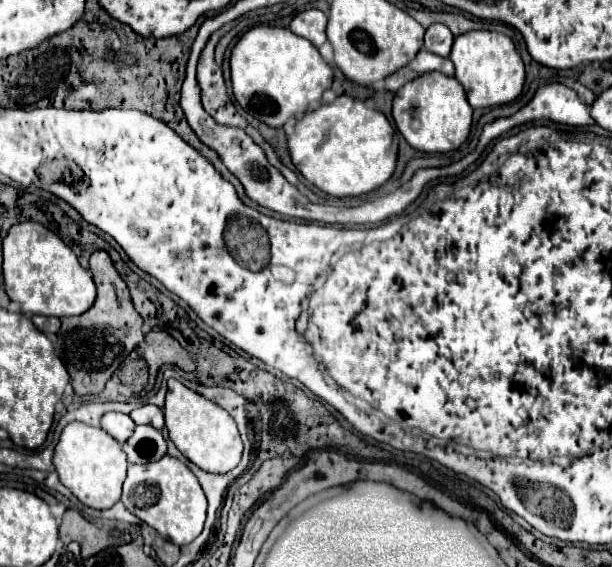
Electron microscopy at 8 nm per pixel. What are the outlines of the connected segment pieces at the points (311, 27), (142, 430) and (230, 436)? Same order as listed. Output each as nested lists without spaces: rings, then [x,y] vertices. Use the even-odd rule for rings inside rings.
[[[308,9],[308,11],[298,13],[292,19],[290,31],[308,39],[312,45],[320,47],[322,43],[326,43],[326,21],[328,21],[328,17],[322,11]]]
[[[138,425],[122,449],[128,455],[128,463],[150,463],[166,455],[166,441],[158,429]]]
[[[176,379],[168,381],[166,393],[166,427],[172,443],[178,447],[182,455],[186,455],[194,465],[210,473],[228,473],[232,471],[242,457],[242,439],[234,419],[216,403],[188,389]]]

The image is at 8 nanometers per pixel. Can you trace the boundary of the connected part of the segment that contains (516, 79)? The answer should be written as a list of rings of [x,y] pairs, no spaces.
[[[468,31],[454,39],[450,59],[456,67],[456,79],[466,89],[468,103],[474,109],[490,109],[514,101],[526,81],[526,69],[514,43],[496,31]]]

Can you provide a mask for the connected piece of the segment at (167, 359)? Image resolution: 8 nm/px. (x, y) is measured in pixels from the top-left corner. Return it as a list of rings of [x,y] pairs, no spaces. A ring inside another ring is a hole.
[[[154,327],[146,335],[144,343],[138,345],[138,355],[150,365],[150,379],[156,379],[158,367],[166,363],[178,365],[184,371],[194,371],[194,361],[188,357],[186,349],[182,349],[174,339],[170,339],[170,335],[164,333],[160,327]]]

